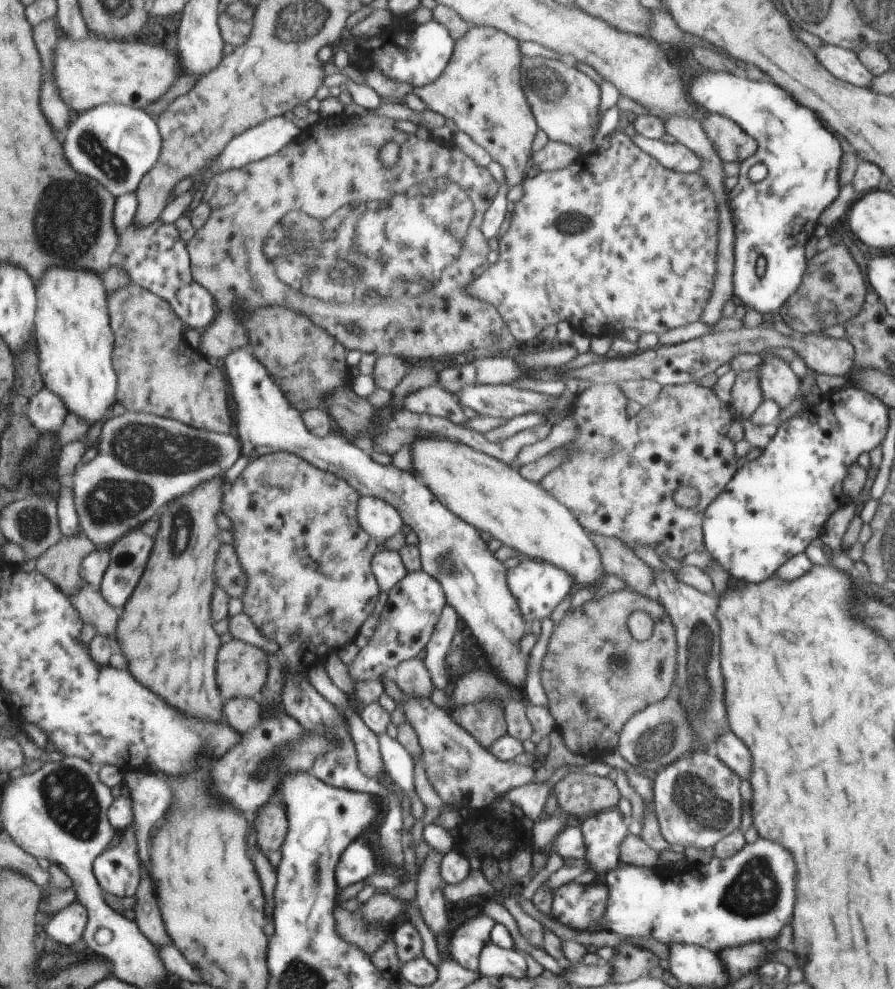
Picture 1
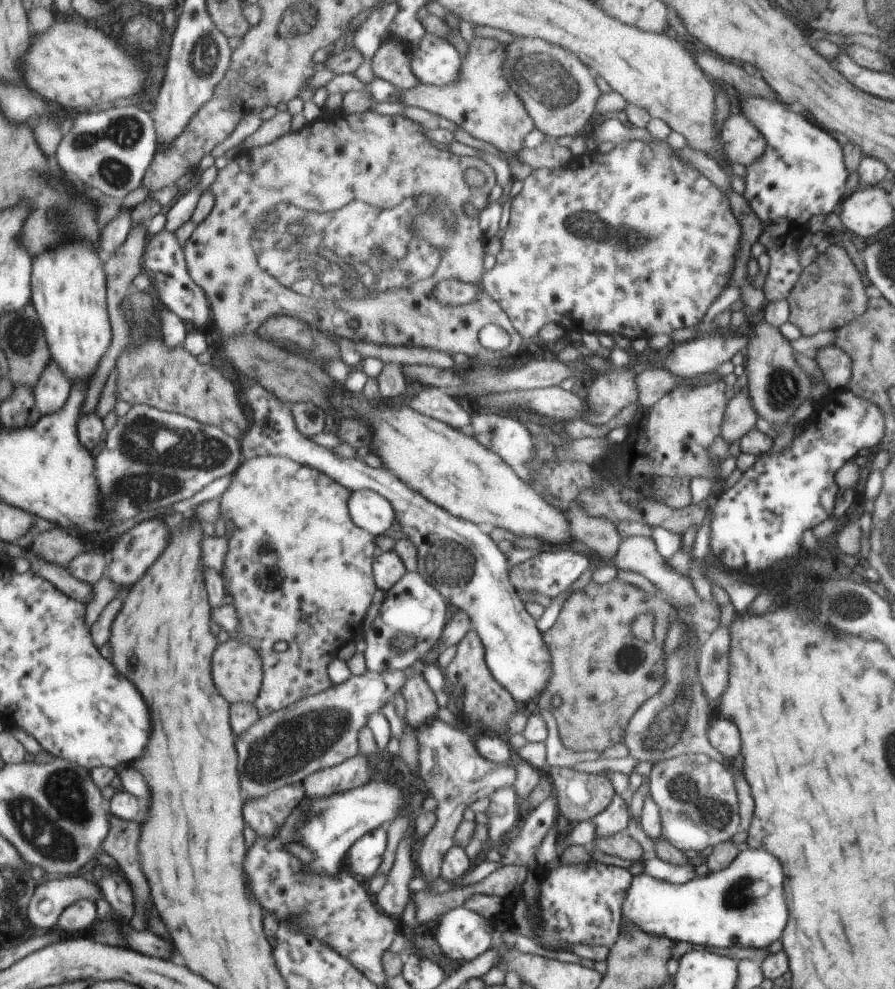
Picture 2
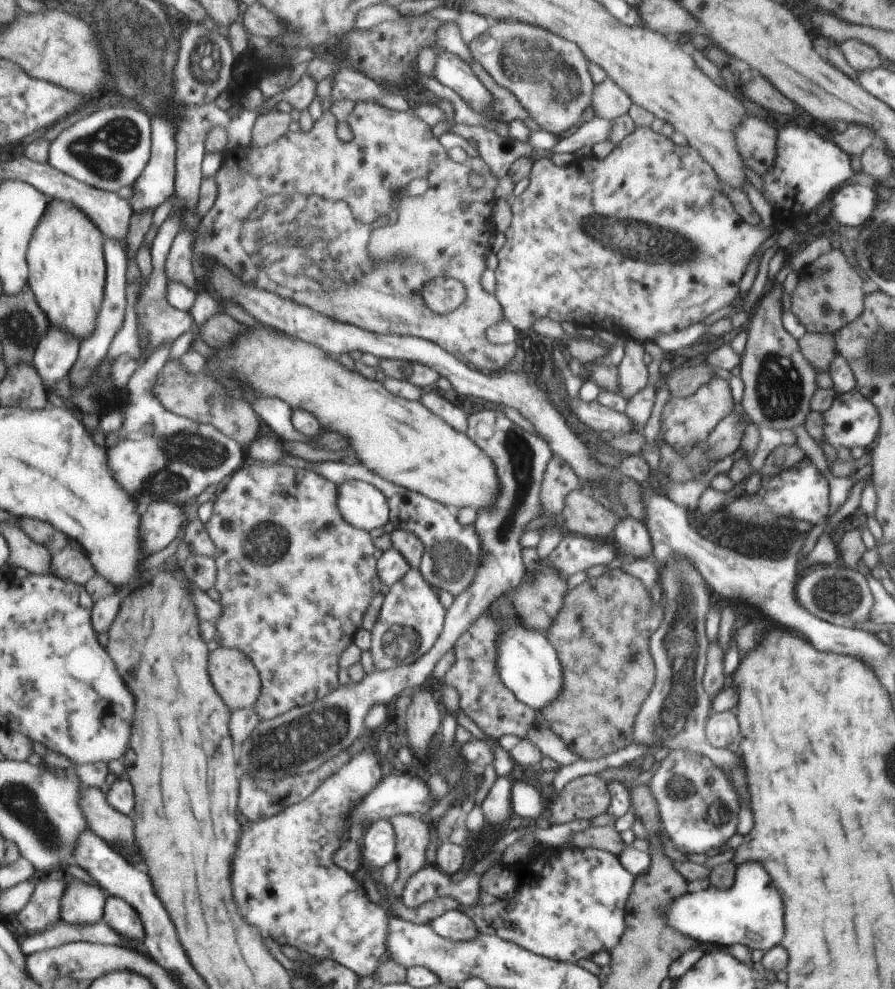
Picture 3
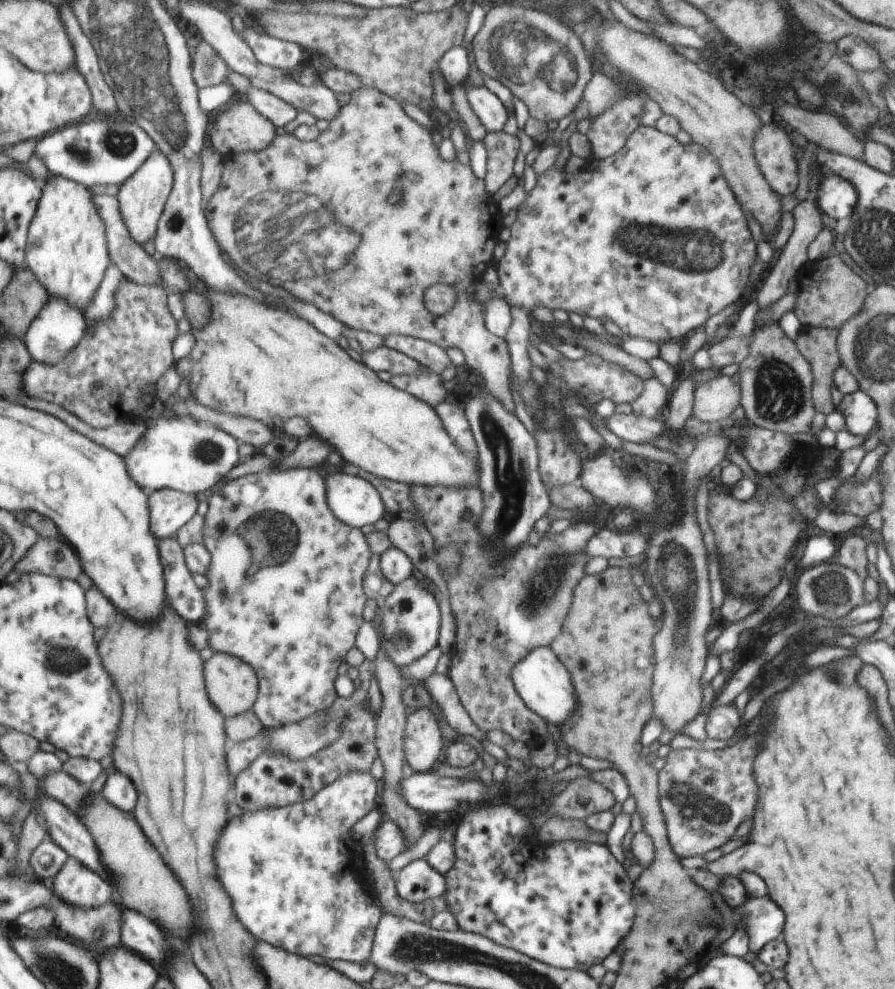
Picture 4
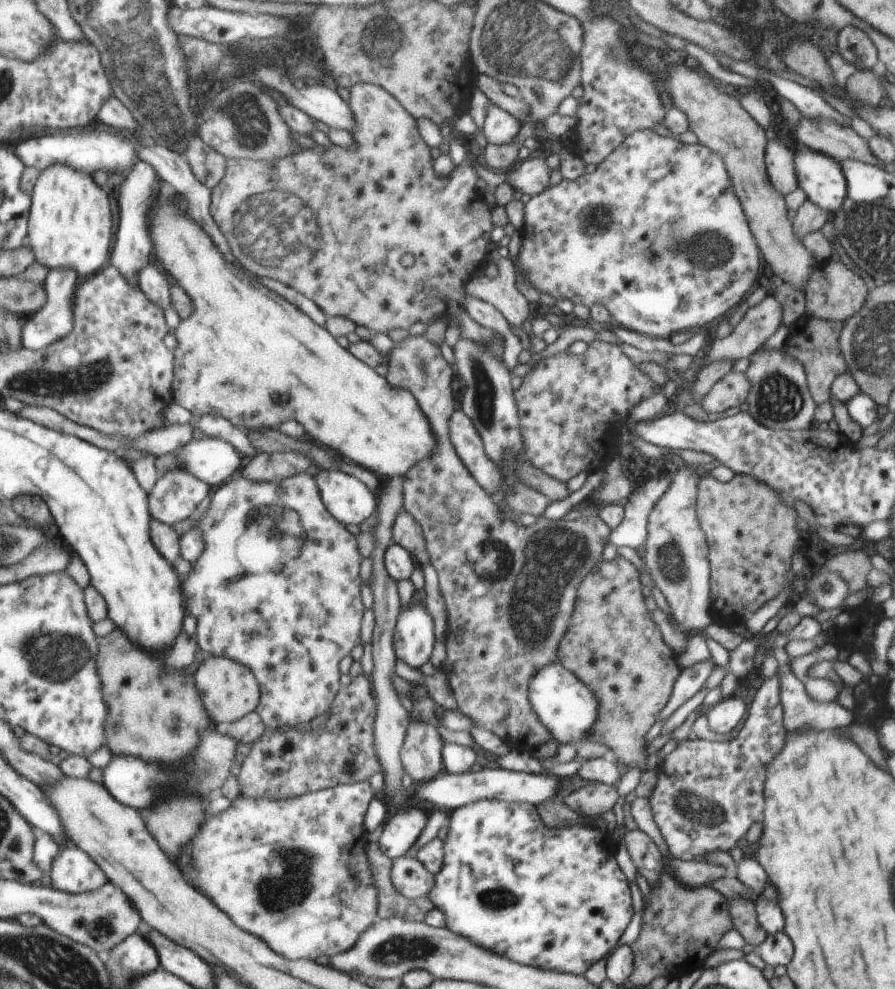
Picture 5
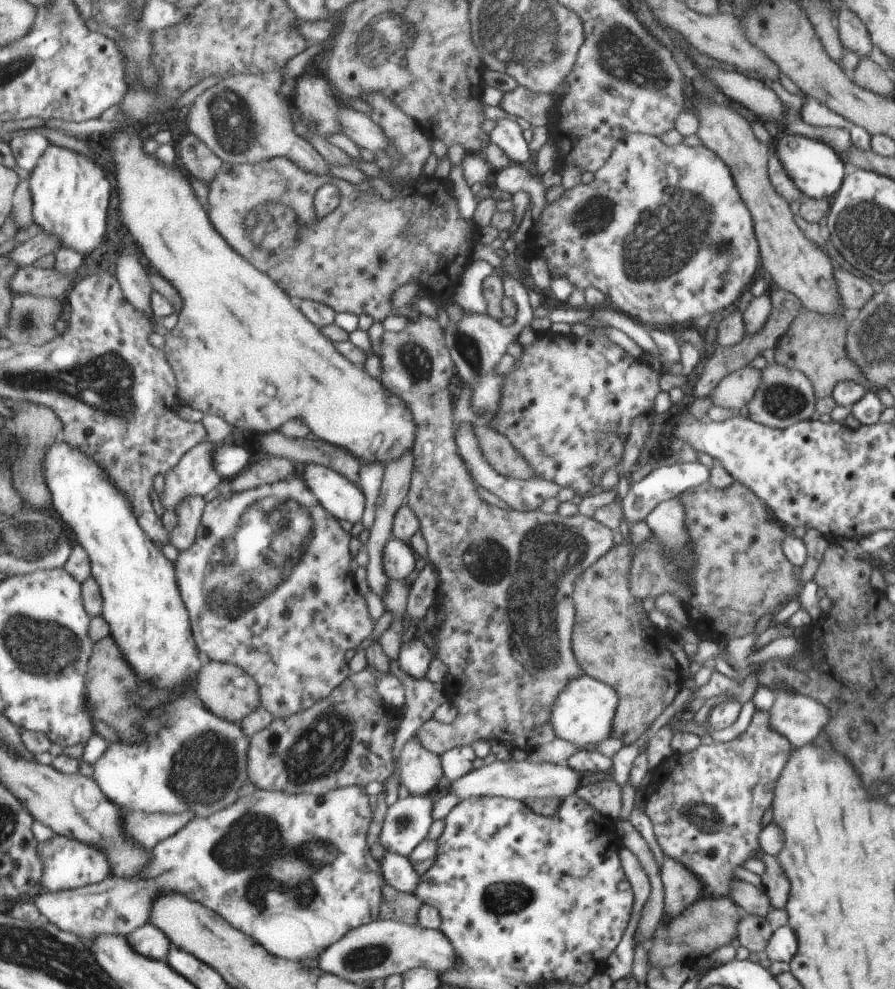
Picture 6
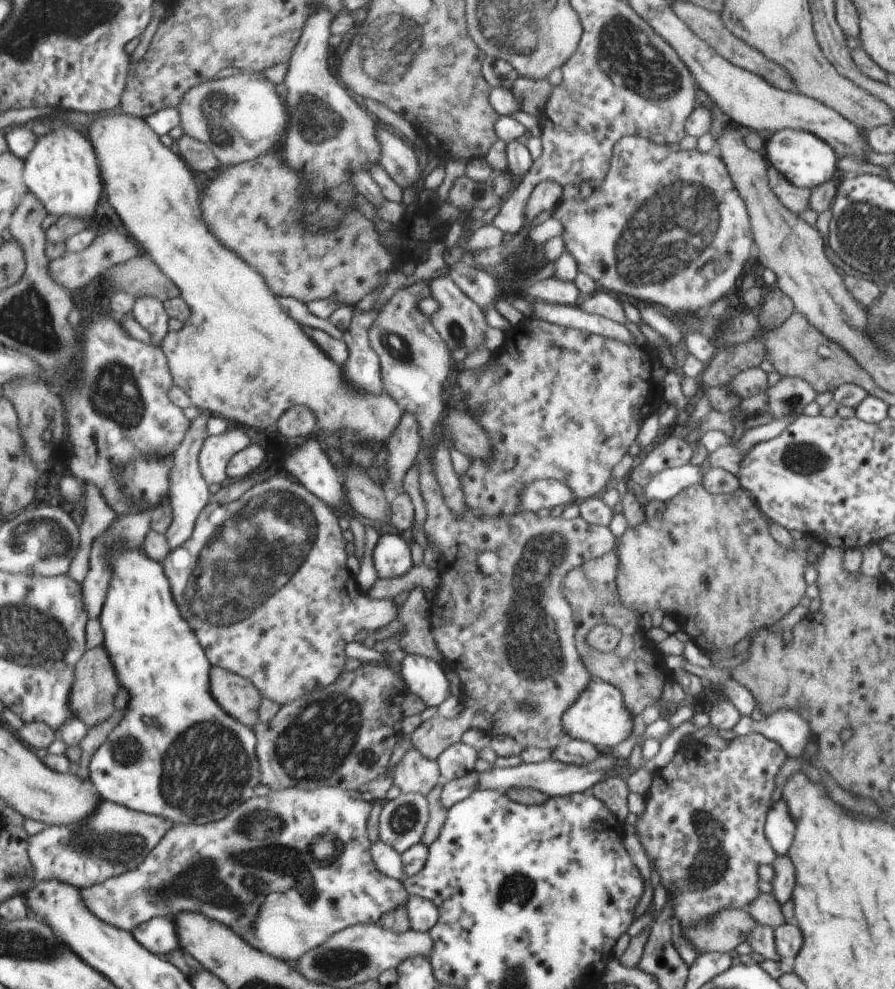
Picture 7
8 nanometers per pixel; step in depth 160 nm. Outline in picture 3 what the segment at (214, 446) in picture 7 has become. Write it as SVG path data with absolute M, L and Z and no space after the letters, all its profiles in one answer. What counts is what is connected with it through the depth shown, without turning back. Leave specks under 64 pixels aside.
M169 500L153 502L144 510L141 518L141 550L145 558L161 550L165 550L181 532L183 524L190 519L180 504L173 504Z

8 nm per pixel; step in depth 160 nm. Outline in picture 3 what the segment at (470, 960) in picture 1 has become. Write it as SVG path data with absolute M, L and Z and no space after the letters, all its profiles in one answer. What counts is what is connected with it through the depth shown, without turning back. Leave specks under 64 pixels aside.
M461 908L449 910L435 918L430 924L436 935L453 942L465 942L477 938L480 933L471 922L471 918L464 914Z

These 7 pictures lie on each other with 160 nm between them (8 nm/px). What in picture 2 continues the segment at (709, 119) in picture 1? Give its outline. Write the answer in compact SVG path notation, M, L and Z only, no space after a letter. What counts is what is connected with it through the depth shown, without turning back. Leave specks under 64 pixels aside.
M729 114L721 126L722 146L727 163L749 166L764 154L764 135L743 114Z

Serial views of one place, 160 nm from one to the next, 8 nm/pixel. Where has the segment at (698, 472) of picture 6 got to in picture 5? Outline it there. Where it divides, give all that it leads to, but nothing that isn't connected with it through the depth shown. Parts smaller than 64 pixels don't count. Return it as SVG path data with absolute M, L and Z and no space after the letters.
M663 476L649 478L633 488L622 503L624 510L621 522L611 528L608 543L616 548L627 546L637 548L646 539L646 520L655 503L670 485L670 479Z

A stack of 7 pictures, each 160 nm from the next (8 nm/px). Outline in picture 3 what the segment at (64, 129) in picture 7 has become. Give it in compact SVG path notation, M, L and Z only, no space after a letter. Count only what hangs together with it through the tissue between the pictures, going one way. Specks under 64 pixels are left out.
M50 200L48 208L35 230L33 240L28 249L28 266L30 269L29 285L35 294L41 310L47 314L50 326L55 326L77 340L83 342L87 336L91 338L97 332L97 324L108 281L108 266L105 260L105 240L107 237L97 224L77 206L63 200Z

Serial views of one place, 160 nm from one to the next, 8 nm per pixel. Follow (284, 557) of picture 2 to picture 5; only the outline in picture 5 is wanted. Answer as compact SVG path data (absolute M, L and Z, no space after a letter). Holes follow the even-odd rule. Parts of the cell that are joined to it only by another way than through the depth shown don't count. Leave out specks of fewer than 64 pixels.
M305 473L287 477L281 482L252 481L239 474L218 488L211 498L208 509L198 516L198 519L199 526L202 528L204 534L205 550L192 564L193 570L189 573L187 580L182 581L181 594L184 595L187 615L196 620L195 639L198 641L199 648L208 655L232 658L249 667L256 674L262 690L260 705L256 708L256 711L265 721L267 728L307 726L313 718L317 718L317 716L321 716L325 712L330 712L333 701L336 700L340 688L344 683L344 680L341 678L339 664L341 664L341 660L345 658L345 655L351 654L353 646L362 644L361 620L363 620L363 614L365 614L365 598L361 598L359 566L361 566L361 560L365 560L366 558L363 558L359 554L357 531L355 528L351 528L350 525L343 526L335 516L331 516L328 507L325 506L316 478L311 476L311 474ZM251 540L253 540L253 546L263 546L263 540L265 540L263 552L277 552L277 558L273 558L273 562L261 562L261 566L253 566L253 570L257 570L257 574L261 574L261 570L265 570L267 576L253 576L251 568L247 566L247 564L251 564L251 554L253 554Z

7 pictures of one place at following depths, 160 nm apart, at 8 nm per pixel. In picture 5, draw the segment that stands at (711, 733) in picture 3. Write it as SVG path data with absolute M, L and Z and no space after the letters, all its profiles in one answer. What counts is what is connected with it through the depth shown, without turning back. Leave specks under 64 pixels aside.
M728 696L704 710L704 715L711 732L725 734L747 720L748 710L739 698Z

